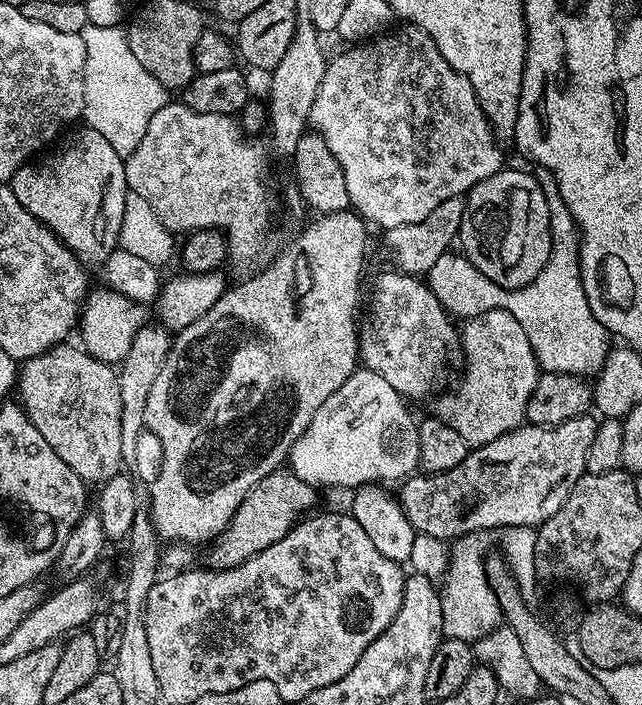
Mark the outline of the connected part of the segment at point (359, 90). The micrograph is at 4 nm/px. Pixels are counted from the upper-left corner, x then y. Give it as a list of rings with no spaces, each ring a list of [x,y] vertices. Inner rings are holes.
[[[415,26],[400,27],[404,28],[393,27],[383,36],[365,40],[355,46],[345,47],[348,49],[341,56],[334,58],[332,56],[327,61],[325,76],[322,78],[308,118],[311,131],[317,132],[326,142],[326,146],[330,146],[330,154],[334,154],[334,158],[338,158],[338,166],[342,166],[342,174],[346,174],[346,191],[350,194],[351,207],[359,212],[365,221],[372,223],[373,220],[374,223],[381,224],[381,229],[384,230],[394,226],[422,222],[435,208],[442,206],[442,202],[455,196],[464,196],[474,185],[490,178],[506,164],[499,146],[496,145],[498,137],[492,131],[490,122],[474,94],[474,86],[470,86],[468,79],[458,70],[454,70],[454,66],[450,66],[450,62],[446,62],[446,58],[442,58],[438,46],[434,46],[434,38],[430,38],[430,34],[426,34]]]

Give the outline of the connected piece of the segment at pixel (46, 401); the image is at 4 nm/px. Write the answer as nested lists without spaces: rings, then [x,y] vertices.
[[[61,342],[48,349],[43,355],[23,361],[18,372],[18,397],[23,411],[27,412],[30,422],[50,442],[54,454],[78,474],[85,482],[103,482],[116,476],[125,467],[126,457],[122,454],[122,394],[119,388],[117,369],[104,364],[98,358],[88,355],[83,347],[71,348],[71,343]]]

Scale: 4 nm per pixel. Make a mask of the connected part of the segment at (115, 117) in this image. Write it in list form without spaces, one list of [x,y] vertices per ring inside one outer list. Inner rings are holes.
[[[89,24],[80,33],[82,42],[86,46],[86,70],[84,71],[86,94],[82,120],[87,127],[98,130],[98,134],[102,134],[102,138],[106,138],[110,146],[131,150],[134,146],[138,146],[138,142],[142,142],[142,134],[146,134],[146,126],[150,126],[150,118],[154,118],[154,114],[158,114],[158,110],[162,110],[162,106],[169,103],[170,96],[160,85],[158,78],[154,78],[154,74],[150,74],[150,70],[146,70],[146,66],[138,62],[138,58],[134,58],[127,39],[108,41],[100,40],[100,36],[102,36],[102,29],[93,24]]]

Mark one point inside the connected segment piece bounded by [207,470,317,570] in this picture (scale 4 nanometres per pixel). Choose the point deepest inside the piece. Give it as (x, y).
(275, 504)

